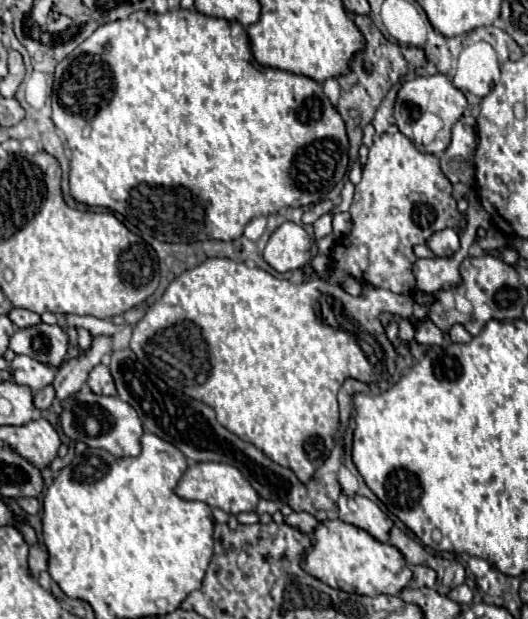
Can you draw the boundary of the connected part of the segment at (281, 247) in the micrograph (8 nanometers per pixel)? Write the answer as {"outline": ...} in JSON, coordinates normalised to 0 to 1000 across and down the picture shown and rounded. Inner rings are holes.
{"outline":[[[542,357],[511,380],[500,402],[500,418],[527,441],[561,438],[591,418],[587,396],[591,386],[572,363]]]}

